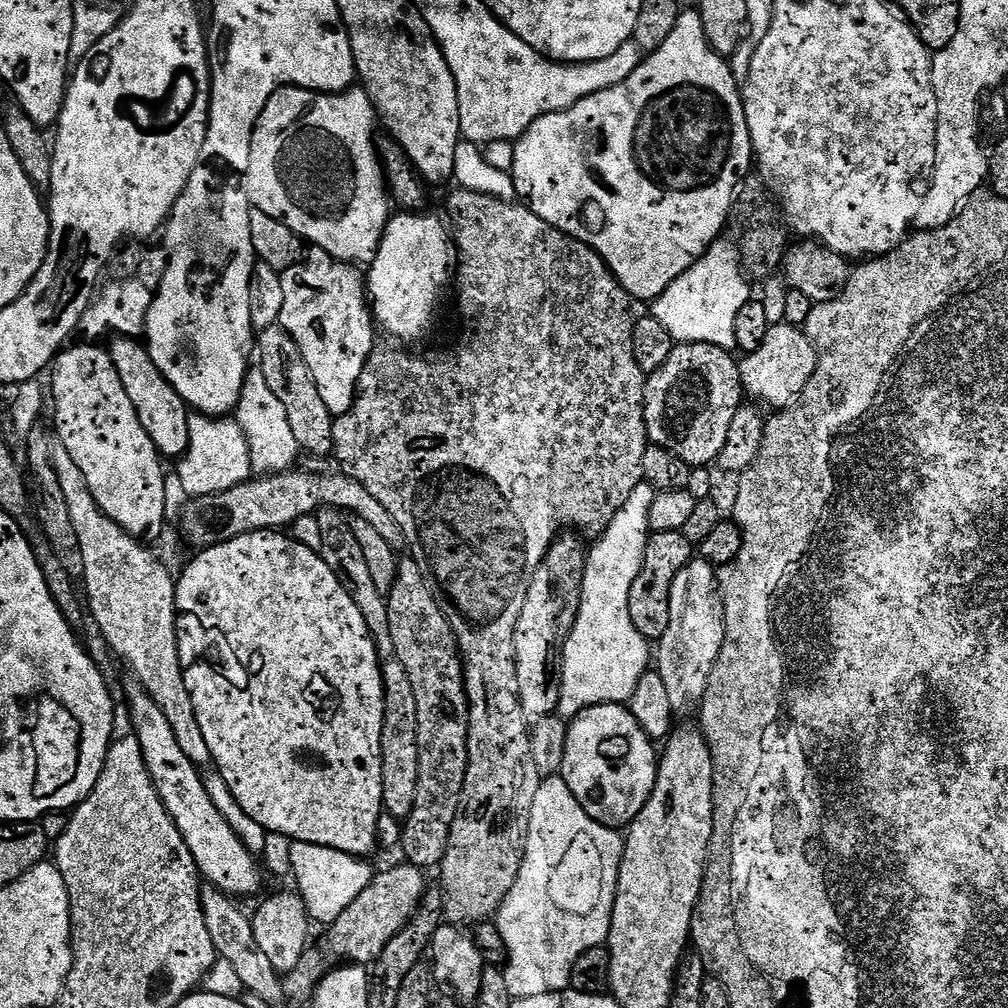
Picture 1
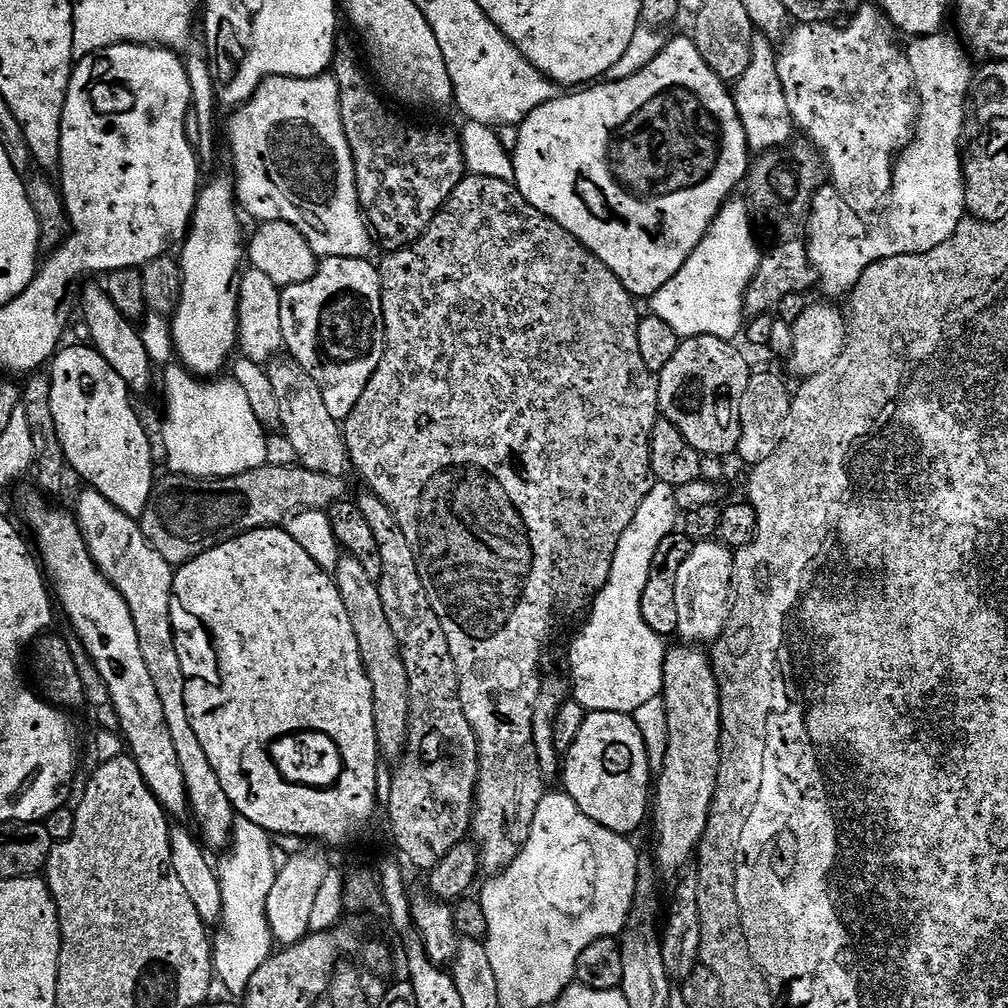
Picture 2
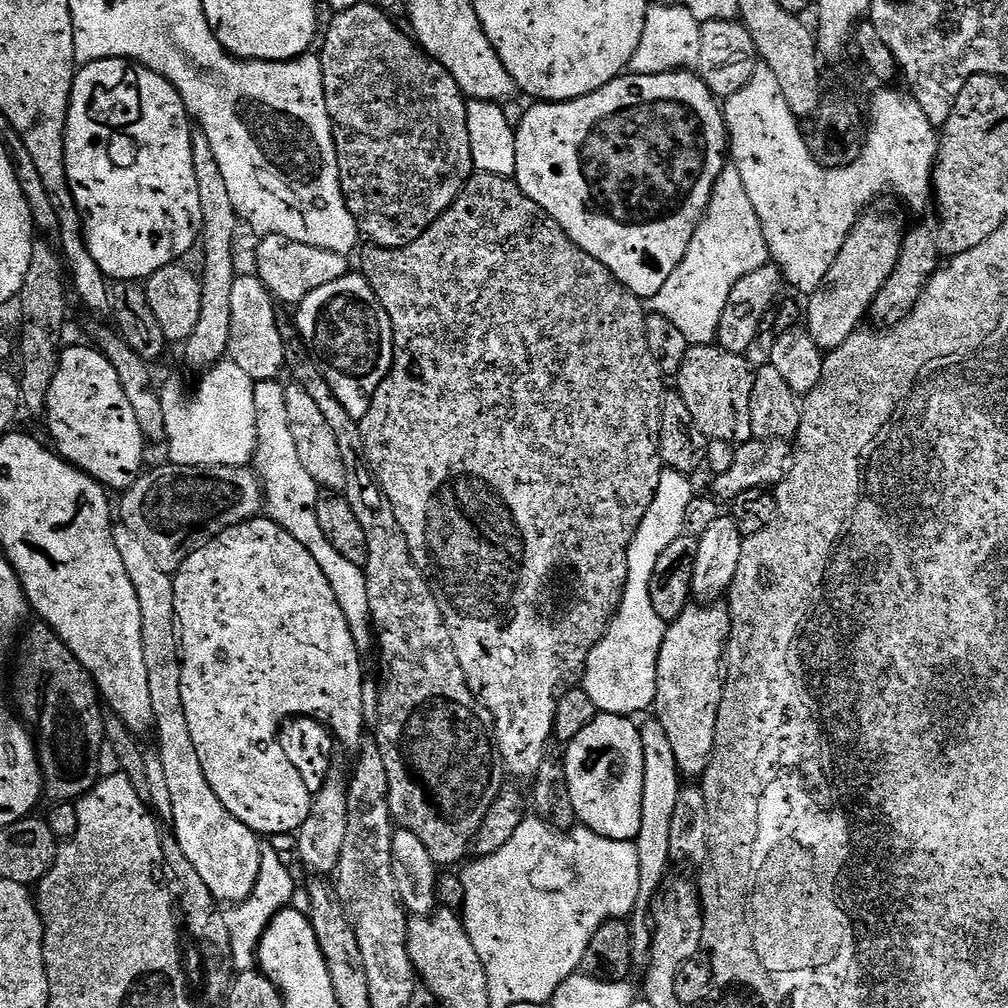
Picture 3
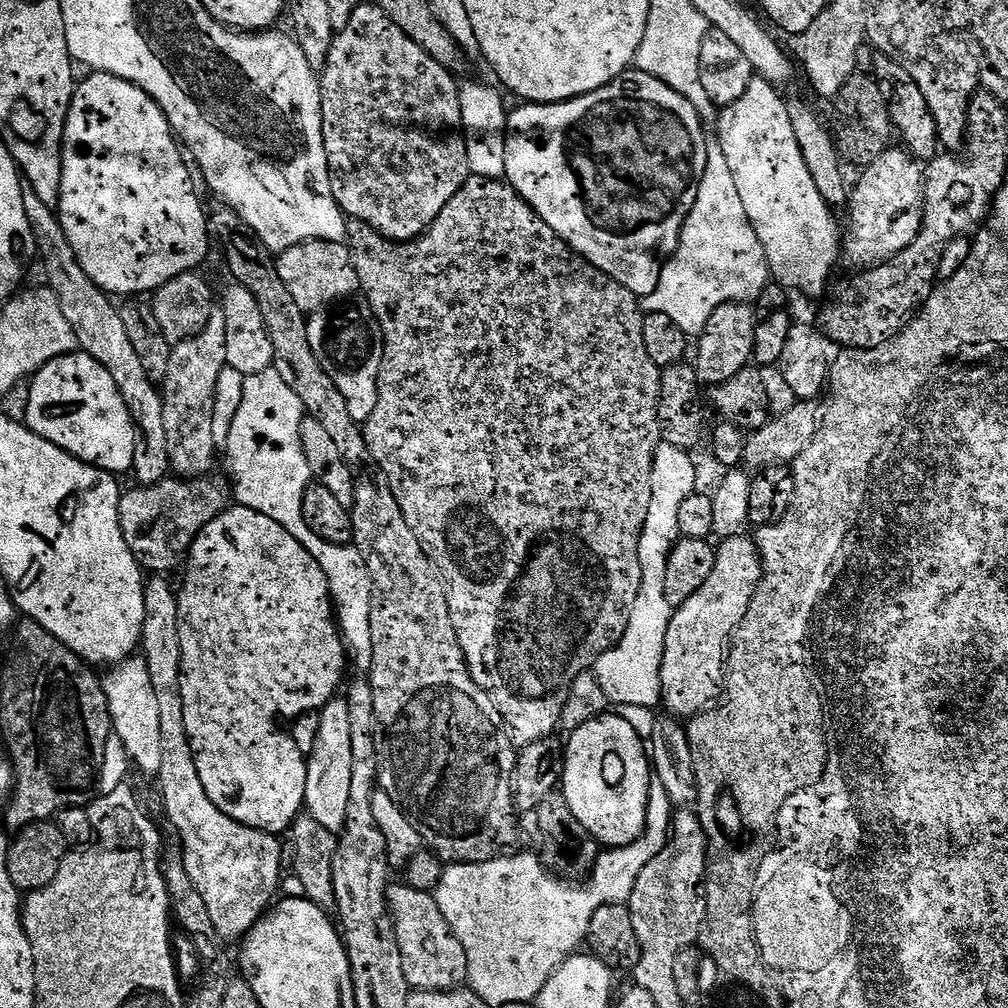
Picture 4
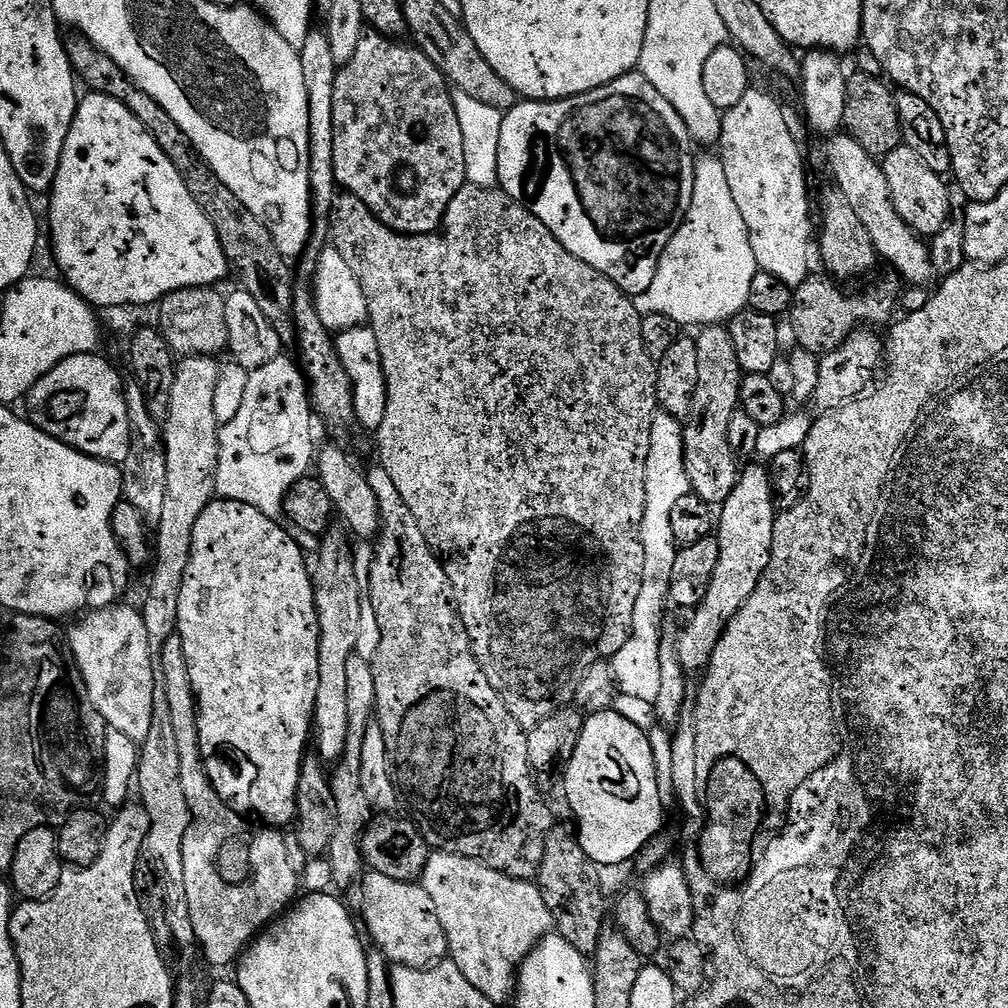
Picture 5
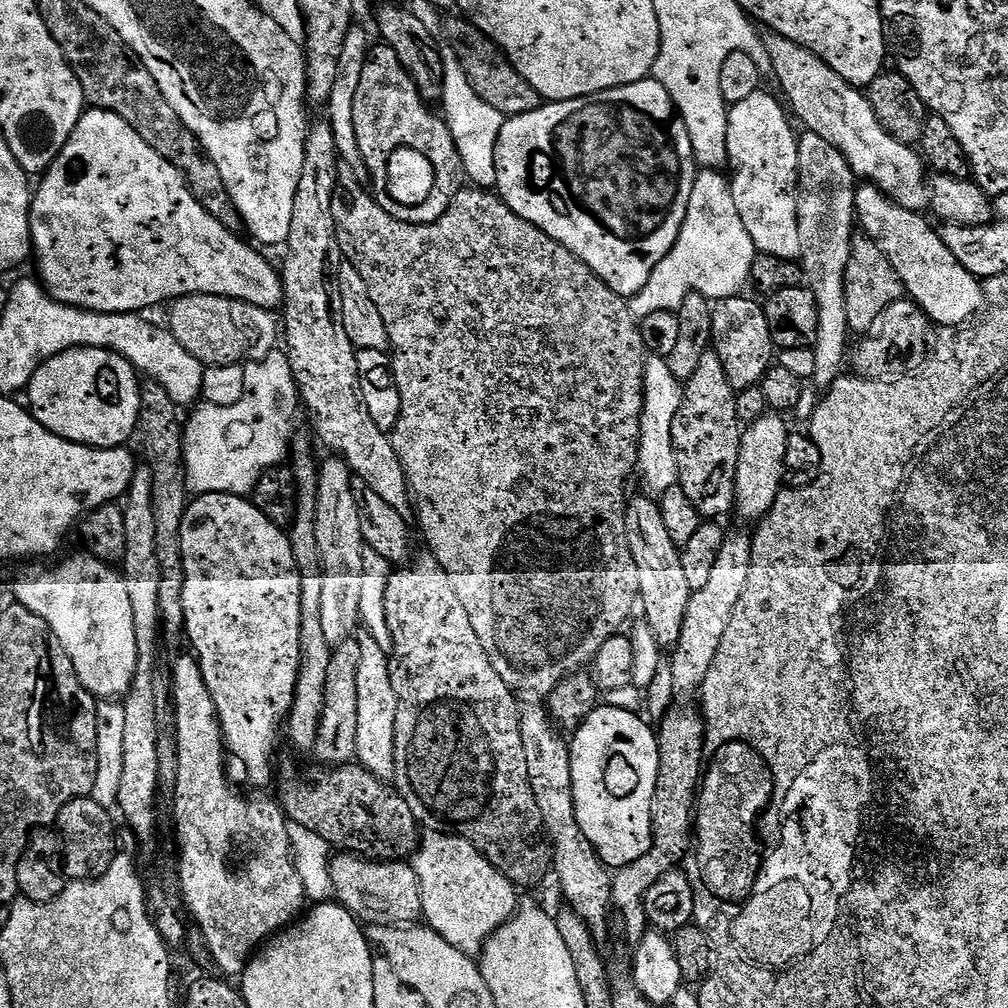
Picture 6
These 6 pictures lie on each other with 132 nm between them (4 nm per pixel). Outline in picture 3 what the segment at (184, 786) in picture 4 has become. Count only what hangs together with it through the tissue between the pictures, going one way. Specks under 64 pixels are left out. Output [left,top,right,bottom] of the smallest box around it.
[112,527,262,906]

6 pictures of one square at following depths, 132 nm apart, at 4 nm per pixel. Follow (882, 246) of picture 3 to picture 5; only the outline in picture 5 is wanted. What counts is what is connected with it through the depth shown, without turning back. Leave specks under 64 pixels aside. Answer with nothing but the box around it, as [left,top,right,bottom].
[882,146,951,238]

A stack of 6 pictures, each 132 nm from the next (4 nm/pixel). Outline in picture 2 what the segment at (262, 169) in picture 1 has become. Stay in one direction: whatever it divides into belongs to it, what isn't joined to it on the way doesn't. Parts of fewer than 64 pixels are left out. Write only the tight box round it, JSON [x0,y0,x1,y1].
[228,74,374,260]

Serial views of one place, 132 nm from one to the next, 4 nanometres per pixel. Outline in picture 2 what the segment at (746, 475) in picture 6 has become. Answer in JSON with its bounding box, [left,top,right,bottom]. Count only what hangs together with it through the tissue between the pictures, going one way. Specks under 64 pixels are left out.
[650,647,720,873]

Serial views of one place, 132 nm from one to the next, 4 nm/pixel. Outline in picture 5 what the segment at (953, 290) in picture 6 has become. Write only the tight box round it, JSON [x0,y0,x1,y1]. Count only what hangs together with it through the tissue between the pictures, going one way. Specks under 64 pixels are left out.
[828,134,936,287]

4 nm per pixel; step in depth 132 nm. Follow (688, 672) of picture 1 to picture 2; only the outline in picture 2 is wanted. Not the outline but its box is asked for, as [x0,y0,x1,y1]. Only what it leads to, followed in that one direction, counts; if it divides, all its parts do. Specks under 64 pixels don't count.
[674,542,736,646]

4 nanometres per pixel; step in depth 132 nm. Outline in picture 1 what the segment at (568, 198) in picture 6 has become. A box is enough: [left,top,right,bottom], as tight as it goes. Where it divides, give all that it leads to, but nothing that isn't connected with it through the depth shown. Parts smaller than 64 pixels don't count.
[511,10,754,302]

